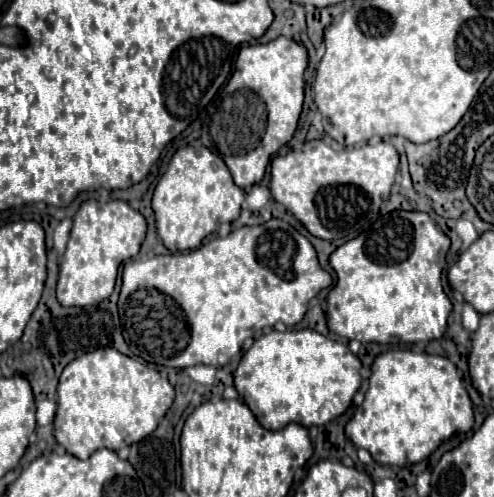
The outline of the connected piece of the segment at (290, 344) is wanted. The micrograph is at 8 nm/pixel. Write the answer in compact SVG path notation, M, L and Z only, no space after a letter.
M271 330L255 340L249 352L243 354L237 370L235 370L235 388L249 410L257 416L259 424L269 430L283 430L287 424L297 422L305 428L309 426L325 426L331 420L345 414L351 406L355 392L361 388L361 360L349 350L347 344L335 342L315 330L287 330L277 332Z

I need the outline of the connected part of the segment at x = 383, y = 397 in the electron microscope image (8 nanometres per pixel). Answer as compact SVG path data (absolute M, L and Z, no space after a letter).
M399 348L375 358L369 390L365 392L361 410L357 407L345 426L345 434L357 448L369 450L375 462L403 468L425 460L457 430L469 432L471 428L473 404L457 376L455 364L443 356Z

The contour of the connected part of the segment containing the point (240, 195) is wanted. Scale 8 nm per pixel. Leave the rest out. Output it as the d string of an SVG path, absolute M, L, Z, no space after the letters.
M185 146L175 152L167 172L155 186L151 206L157 220L157 234L161 236L165 248L177 254L199 248L203 238L217 230L219 222L237 220L243 202L245 190L233 184L233 176L221 156L204 146Z

